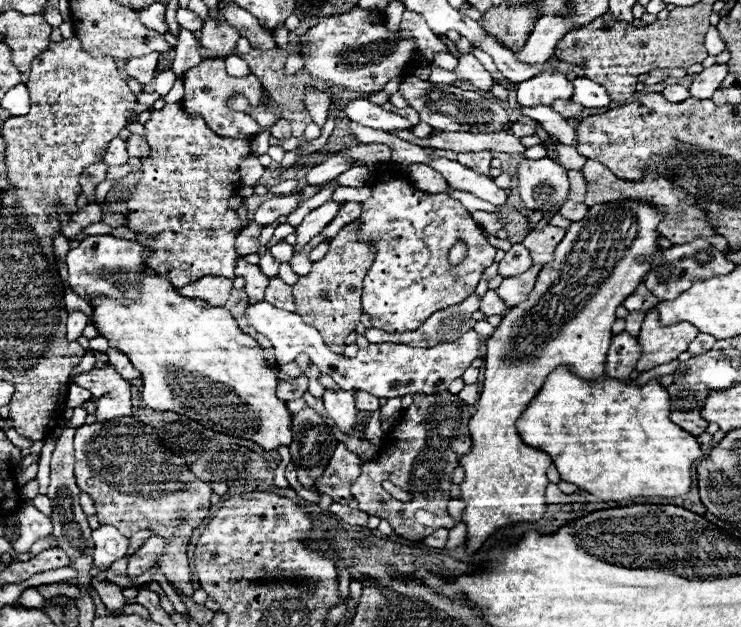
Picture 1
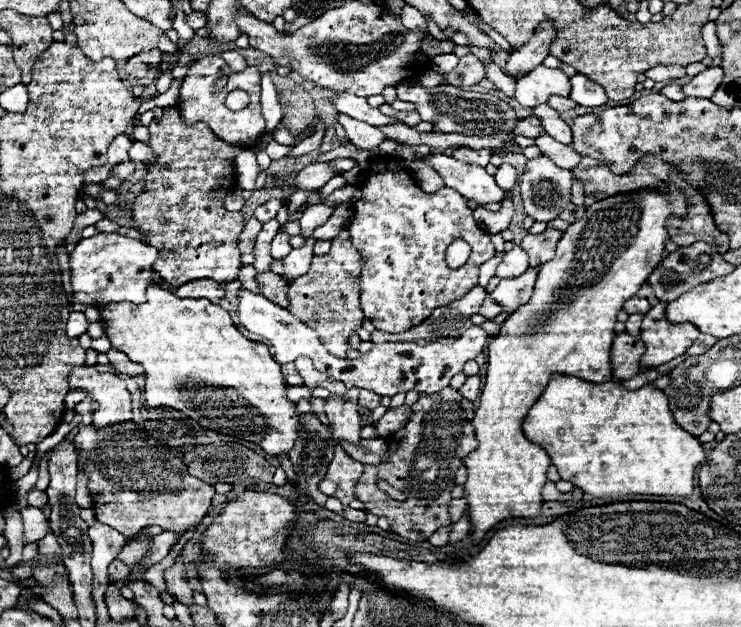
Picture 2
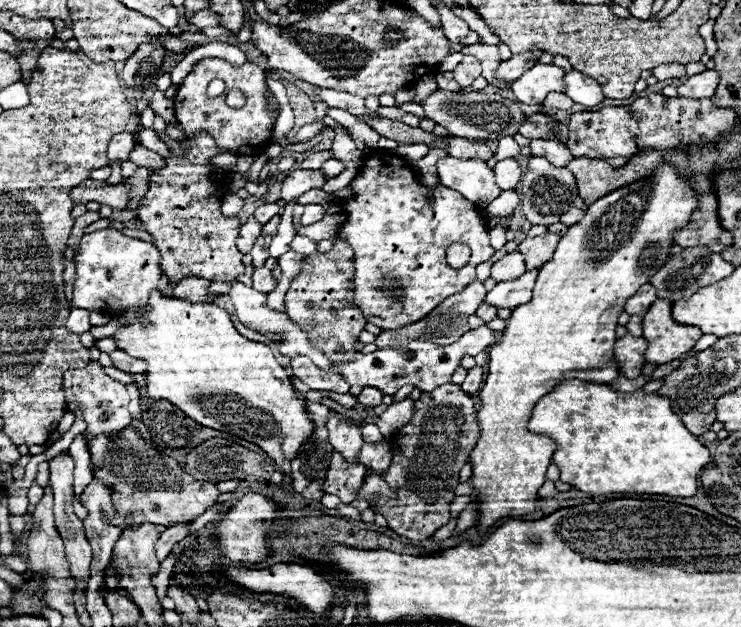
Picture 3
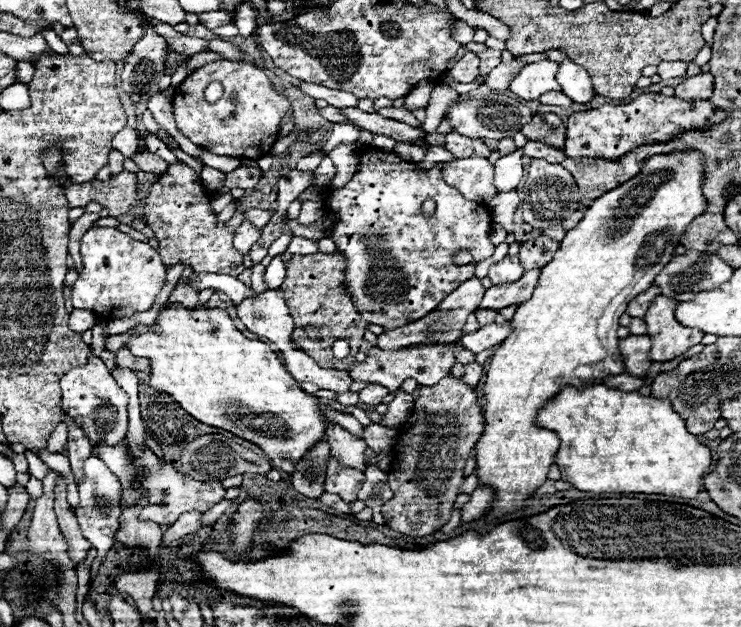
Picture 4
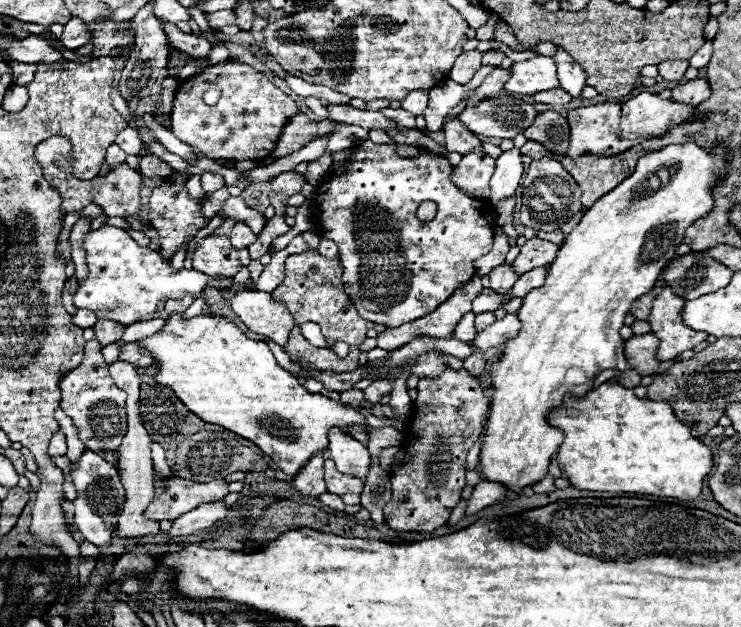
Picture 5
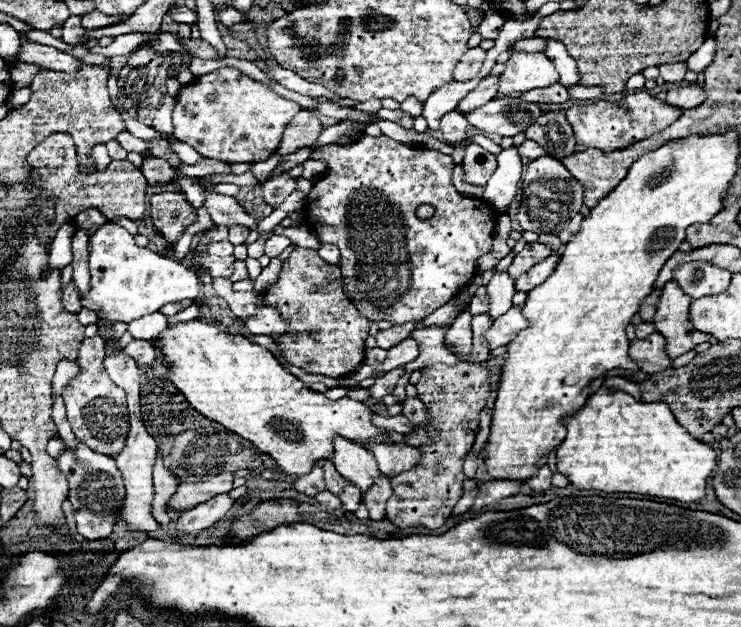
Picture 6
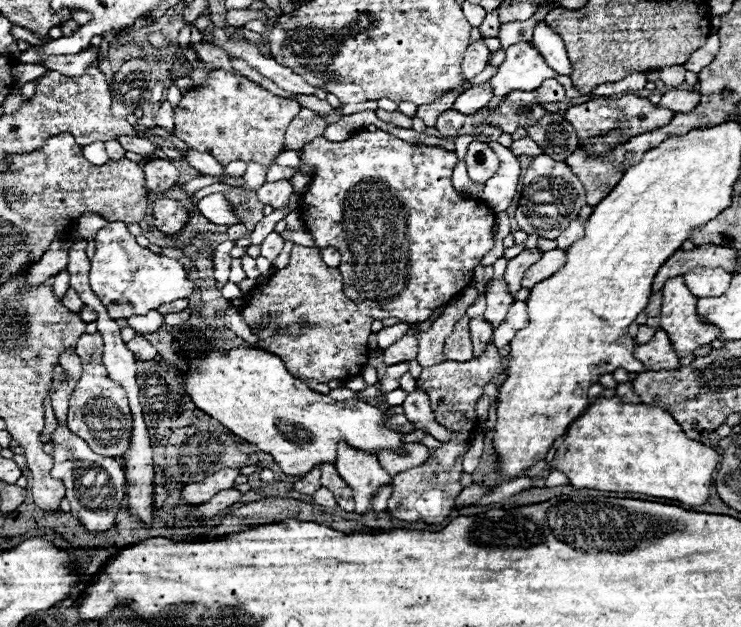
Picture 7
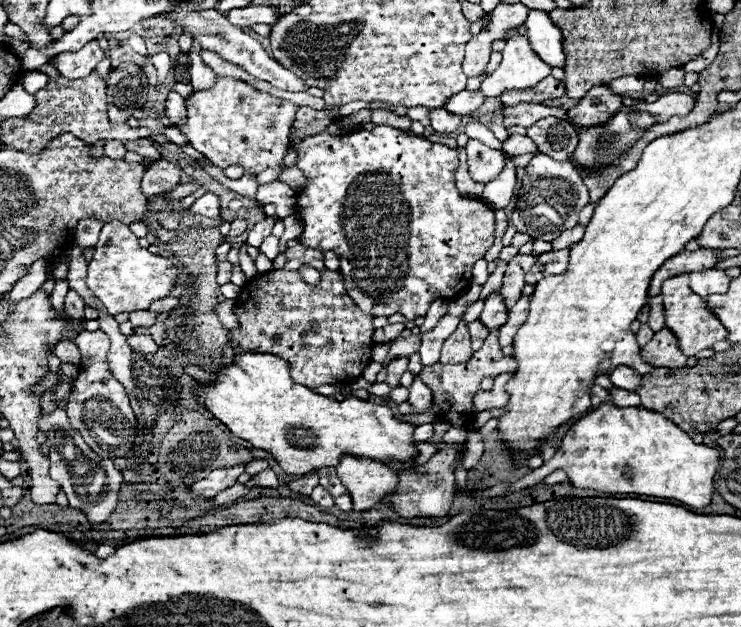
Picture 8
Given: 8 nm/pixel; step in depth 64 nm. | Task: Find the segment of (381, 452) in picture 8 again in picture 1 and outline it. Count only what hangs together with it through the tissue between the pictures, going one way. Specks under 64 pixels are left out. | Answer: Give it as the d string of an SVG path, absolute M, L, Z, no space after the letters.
M142 274L142 298L138 302L114 302L114 300L108 300L108 298L98 298L98 302L92 302L92 308L94 308L94 316L92 316L92 324L96 324L98 332L110 340L110 346L112 348L118 348L120 352L124 352L132 364L144 374L142 380L144 380L144 390L142 390L142 400L148 408L154 408L154 410L170 410L170 412L178 412L178 414L184 414L192 420L196 420L198 424L202 424L204 428L210 428L210 430L216 430L220 434L228 434L228 436L236 436L236 438L244 438L244 440L252 440L256 444L260 444L264 450L278 450L280 446L290 446L292 442L292 412L288 410L286 402L280 400L276 396L276 386L278 386L278 368L274 368L268 360L266 360L266 354L264 354L264 348L260 348L260 344L250 338L248 334L244 334L236 320L230 316L228 310L224 308L218 308L218 306L210 306L208 302L204 300L194 300L194 298L184 298L180 296L174 286L164 278L164 276L150 276L150 274Z

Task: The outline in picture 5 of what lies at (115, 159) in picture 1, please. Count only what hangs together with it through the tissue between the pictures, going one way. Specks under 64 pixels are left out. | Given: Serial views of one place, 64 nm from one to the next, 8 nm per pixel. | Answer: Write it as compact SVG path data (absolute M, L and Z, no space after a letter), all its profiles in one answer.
M132 128L122 130L122 132L116 136L114 142L116 142L116 144L118 144L126 154L140 154L142 148L144 148L144 142L142 142L140 134L134 132Z

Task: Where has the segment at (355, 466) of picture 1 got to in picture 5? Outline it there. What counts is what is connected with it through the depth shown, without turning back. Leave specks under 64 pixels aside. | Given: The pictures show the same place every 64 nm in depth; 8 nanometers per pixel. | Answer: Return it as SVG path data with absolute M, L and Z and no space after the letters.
M330 458L324 462L324 478L326 478L328 492L338 494L346 506L360 504L362 482L358 482L358 478L350 478L348 474L338 474L338 470L334 468L334 462Z

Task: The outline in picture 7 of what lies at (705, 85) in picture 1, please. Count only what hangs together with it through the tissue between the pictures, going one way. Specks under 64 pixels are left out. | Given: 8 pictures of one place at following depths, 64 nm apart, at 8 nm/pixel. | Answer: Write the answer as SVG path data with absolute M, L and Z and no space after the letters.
M668 90L660 102L656 104L658 108L666 108L672 110L676 114L684 114L694 110L694 106L700 102L700 94L698 92L686 92L686 90Z

